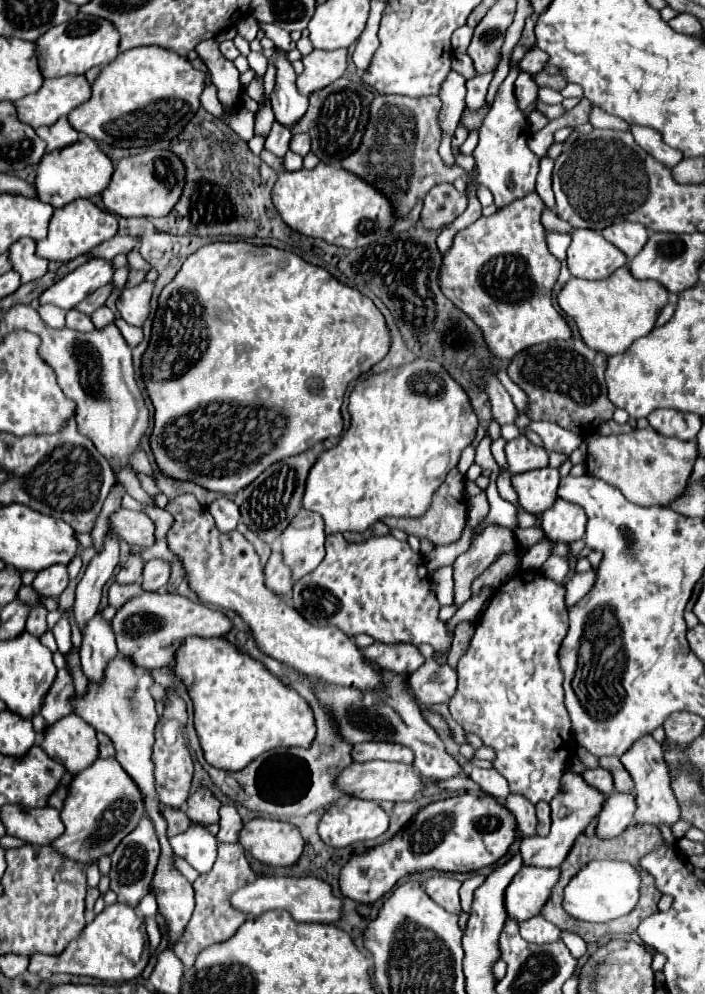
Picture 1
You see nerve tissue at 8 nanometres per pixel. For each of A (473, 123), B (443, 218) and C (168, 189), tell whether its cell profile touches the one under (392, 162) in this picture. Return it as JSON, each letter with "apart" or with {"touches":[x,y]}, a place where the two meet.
{"A":"apart","B":{"touches":[436,185]},"C":"apart"}

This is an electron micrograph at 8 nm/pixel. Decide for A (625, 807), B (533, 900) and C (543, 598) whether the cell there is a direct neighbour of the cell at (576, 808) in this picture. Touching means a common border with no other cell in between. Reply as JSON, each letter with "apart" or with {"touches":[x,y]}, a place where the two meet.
{"A":{"touches":[601,806]},"B":{"touches":[540,867]},"C":{"touches":[559,788]}}

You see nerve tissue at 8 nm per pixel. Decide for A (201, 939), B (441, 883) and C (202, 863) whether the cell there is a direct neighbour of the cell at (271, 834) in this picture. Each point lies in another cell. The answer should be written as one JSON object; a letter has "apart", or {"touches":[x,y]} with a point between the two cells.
{"A":{"touches":[242,846]},"B":"apart","C":"apart"}

